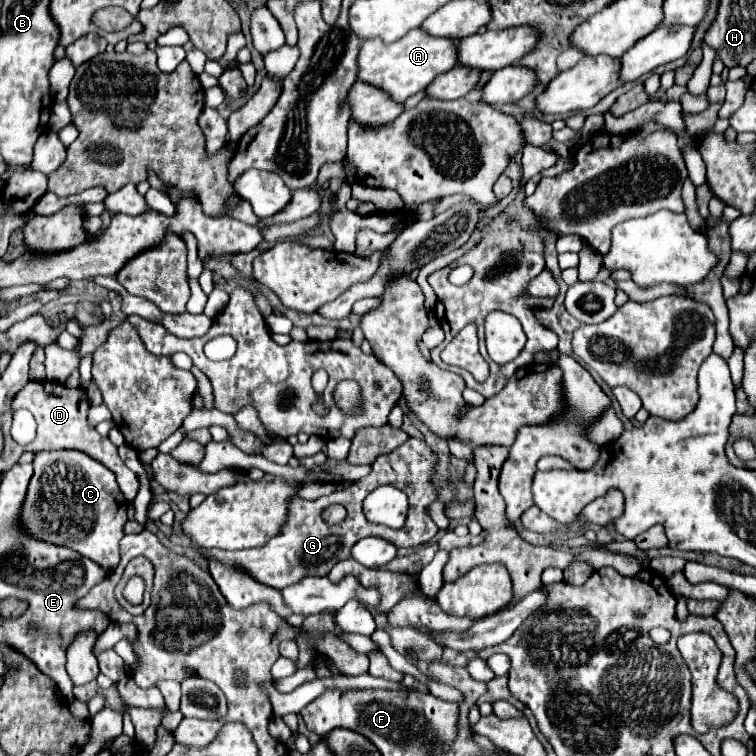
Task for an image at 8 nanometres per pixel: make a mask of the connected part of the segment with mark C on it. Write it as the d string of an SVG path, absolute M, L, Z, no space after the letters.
M44 450L34 454L32 464L34 464L34 476L30 480L30 488L22 512L24 528L32 532L32 536L38 536L40 540L48 540L52 544L60 544L80 552L82 556L88 556L108 572L116 568L120 560L118 542L122 540L124 524L128 522L126 516L128 504L116 484L114 472L80 450Z

